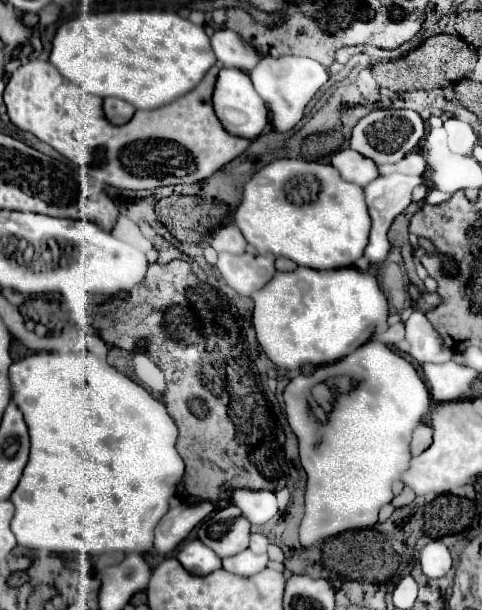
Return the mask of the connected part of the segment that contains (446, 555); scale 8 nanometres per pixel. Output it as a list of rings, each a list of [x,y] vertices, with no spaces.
[[[429,541],[421,551],[419,551],[419,563],[421,571],[429,579],[443,577],[451,569],[451,553],[441,541]]]

